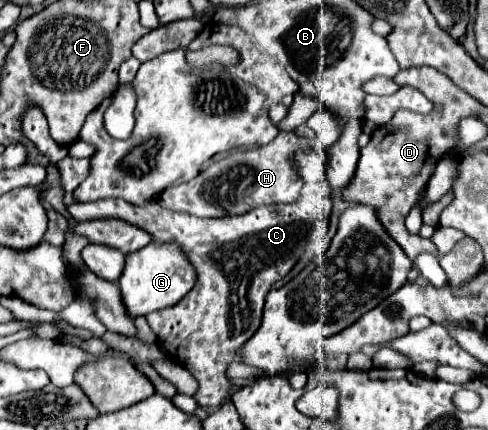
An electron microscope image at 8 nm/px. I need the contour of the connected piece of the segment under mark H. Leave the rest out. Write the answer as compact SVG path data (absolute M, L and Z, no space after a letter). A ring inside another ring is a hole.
M280 132L266 146L230 154L224 160L214 162L212 166L202 170L190 182L166 188L164 194L158 196L158 204L166 210L188 212L200 218L224 218L224 216L246 214L248 210L264 204L294 202L300 196L302 180L298 180L288 158L292 152L296 152L306 144L308 142L298 138L294 132ZM204 182L206 182L206 198L204 198Z

